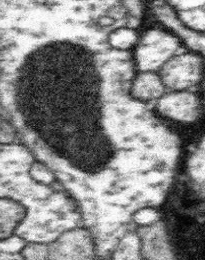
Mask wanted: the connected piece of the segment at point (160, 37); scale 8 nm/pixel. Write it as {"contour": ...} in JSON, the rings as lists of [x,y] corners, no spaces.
{"contour":[[[147,30],[131,50],[136,73],[157,73],[173,57],[187,54],[188,50],[169,31]]]}

